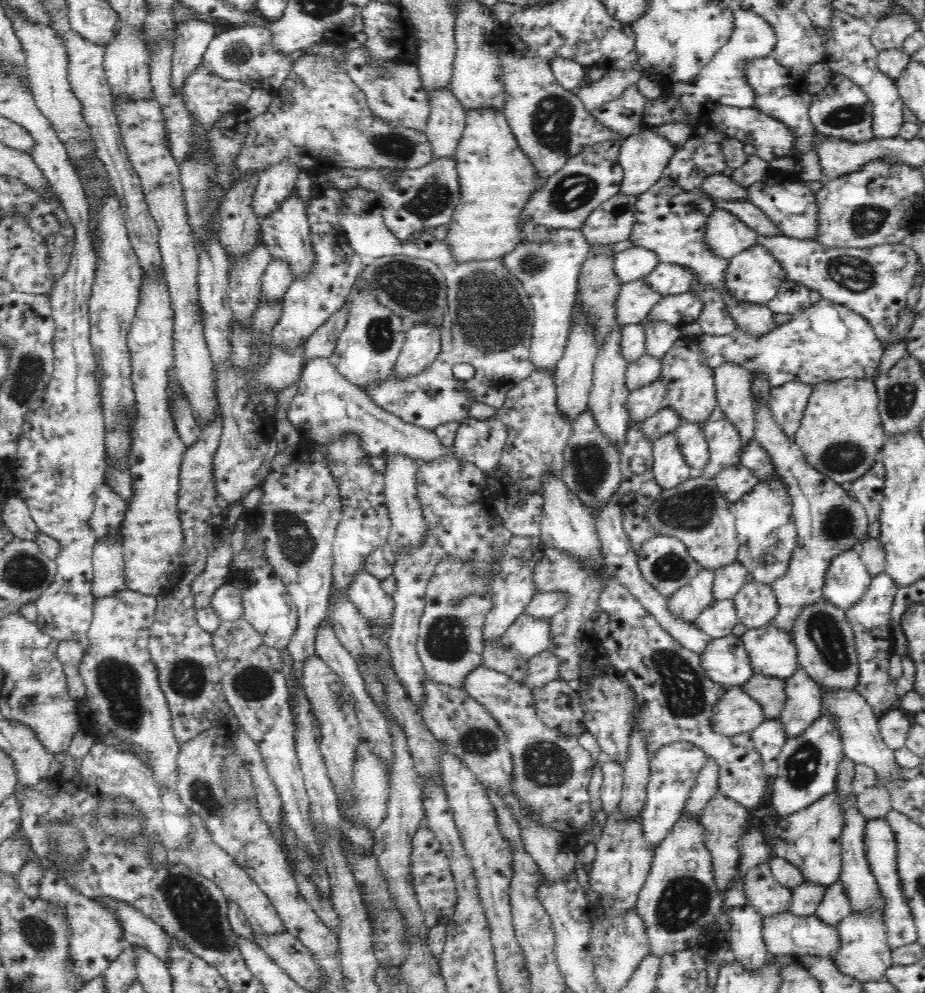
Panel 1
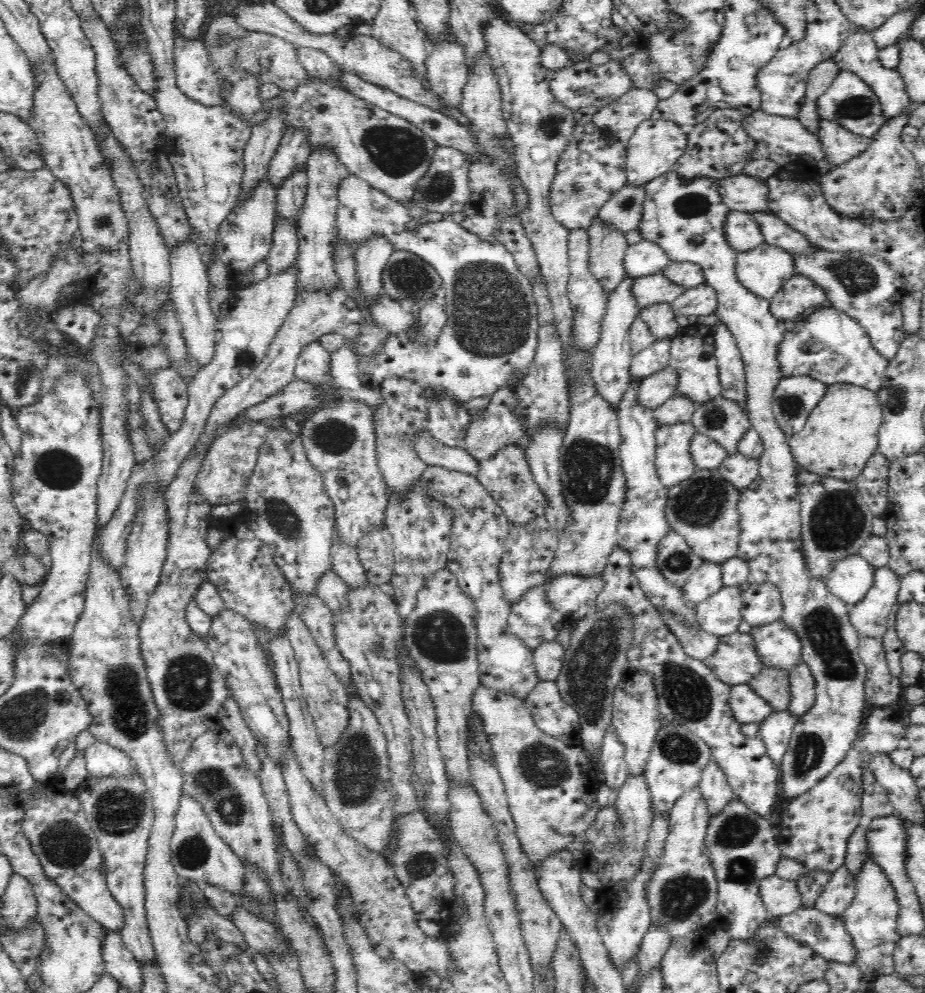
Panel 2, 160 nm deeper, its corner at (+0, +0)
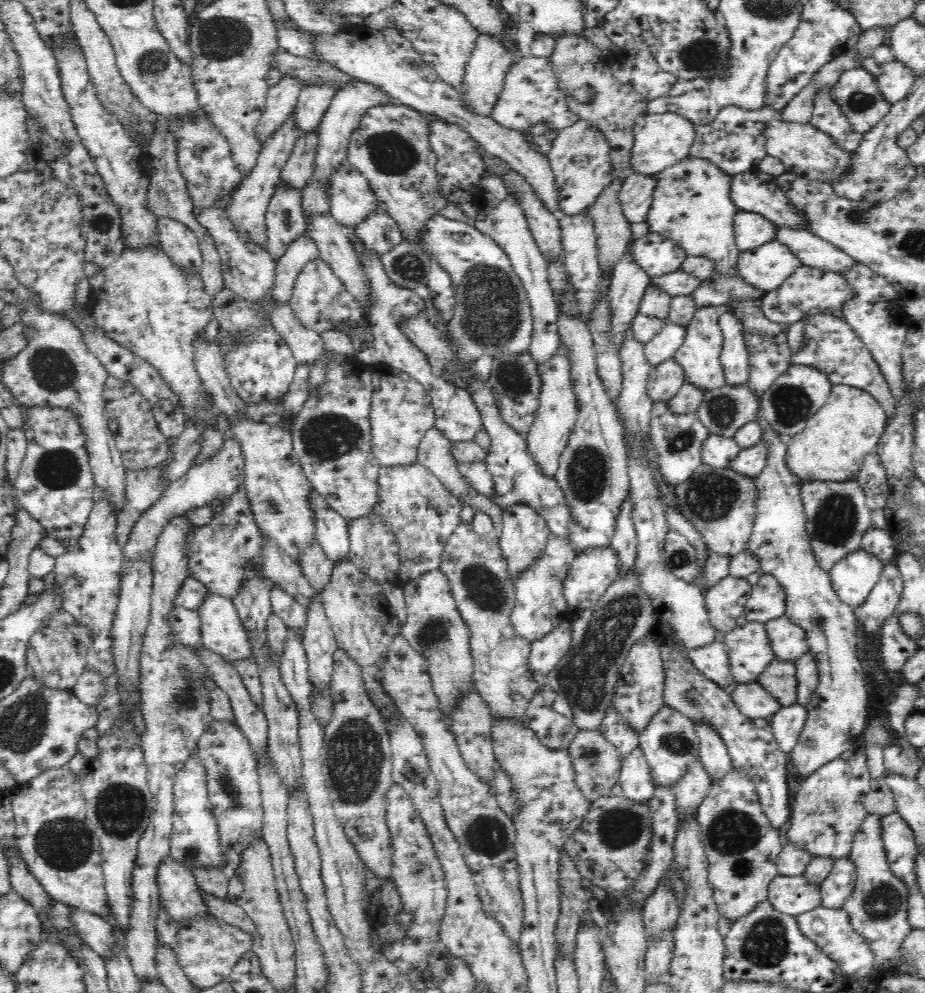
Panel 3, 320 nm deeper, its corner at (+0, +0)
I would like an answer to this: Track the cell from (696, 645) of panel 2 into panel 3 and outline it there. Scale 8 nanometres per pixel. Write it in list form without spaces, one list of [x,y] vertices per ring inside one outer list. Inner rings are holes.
[[[717,639],[712,644],[687,651],[687,658],[693,662],[703,676],[716,683],[732,697],[738,683],[732,677],[729,652],[725,641]]]

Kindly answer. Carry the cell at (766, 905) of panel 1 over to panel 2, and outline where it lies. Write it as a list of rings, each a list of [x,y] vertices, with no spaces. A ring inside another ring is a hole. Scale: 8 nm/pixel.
[[[777,875],[766,877],[760,884],[760,895],[767,913],[772,918],[788,916],[804,908],[798,884]]]

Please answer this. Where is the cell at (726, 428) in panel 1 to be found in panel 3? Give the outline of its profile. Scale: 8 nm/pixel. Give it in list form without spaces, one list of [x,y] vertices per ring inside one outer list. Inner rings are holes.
[[[747,382],[736,386],[726,383],[704,393],[698,416],[710,433],[734,437],[747,423],[757,420],[760,399]]]

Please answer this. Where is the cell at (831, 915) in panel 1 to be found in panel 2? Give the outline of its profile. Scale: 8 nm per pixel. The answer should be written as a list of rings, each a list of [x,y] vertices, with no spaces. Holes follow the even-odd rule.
[[[845,864],[831,874],[830,881],[815,901],[816,908],[828,915],[842,916],[856,895],[855,875],[848,871]]]

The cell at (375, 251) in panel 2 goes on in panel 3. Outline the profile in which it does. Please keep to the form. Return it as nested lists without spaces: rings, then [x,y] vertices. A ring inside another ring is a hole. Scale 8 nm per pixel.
[[[384,207],[372,210],[354,229],[367,250],[373,250],[380,256],[403,241],[401,228]]]

